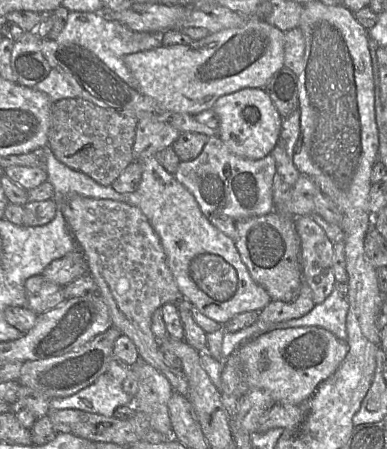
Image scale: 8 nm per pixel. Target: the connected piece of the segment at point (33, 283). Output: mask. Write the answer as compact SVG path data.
M35 275L25 282L27 307L36 314L57 307L65 300L64 287L47 280L43 275Z

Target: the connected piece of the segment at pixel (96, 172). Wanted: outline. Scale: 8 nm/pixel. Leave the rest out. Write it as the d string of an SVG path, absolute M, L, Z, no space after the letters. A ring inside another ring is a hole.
M75 97L53 102L50 112L48 147L66 166L78 170L97 183L108 186L134 161L133 145L138 120Z

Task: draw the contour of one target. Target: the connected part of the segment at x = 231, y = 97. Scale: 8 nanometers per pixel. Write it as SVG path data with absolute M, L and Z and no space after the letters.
M244 88L219 97L211 108L218 116L218 137L237 156L258 160L271 153L280 131L282 117L270 97L260 88Z

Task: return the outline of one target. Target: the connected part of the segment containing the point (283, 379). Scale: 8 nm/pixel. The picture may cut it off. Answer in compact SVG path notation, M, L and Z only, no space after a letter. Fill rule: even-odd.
M309 326L271 330L246 341L237 351L249 388L266 391L275 403L300 405L314 394L321 382L337 370L347 355L348 344L326 329Z

